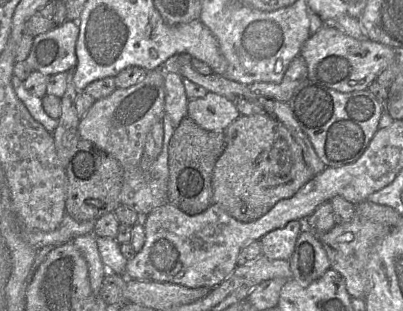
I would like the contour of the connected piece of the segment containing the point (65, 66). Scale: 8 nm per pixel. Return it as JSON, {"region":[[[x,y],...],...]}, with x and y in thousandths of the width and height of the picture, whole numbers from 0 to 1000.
{"region":[[[166,64],[141,90],[87,116],[62,196],[82,228],[119,244],[179,232],[191,209],[189,141],[196,100],[194,68]]]}

